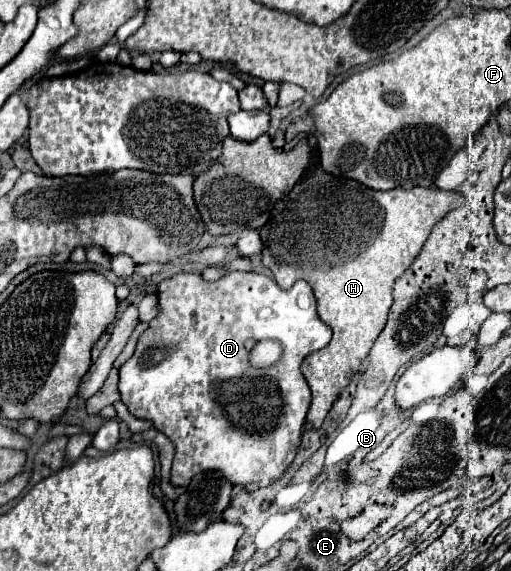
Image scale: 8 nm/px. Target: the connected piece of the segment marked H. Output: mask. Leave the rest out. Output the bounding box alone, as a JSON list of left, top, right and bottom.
[260,169,466,427]

